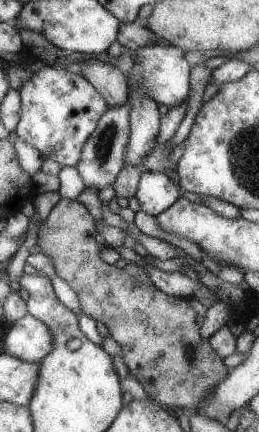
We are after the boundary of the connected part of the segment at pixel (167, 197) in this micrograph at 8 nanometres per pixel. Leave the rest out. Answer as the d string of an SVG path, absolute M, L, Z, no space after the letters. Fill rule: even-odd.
M140 172L135 188L134 198L138 201L139 210L147 215L157 216L177 200L180 191L173 180L159 172Z

